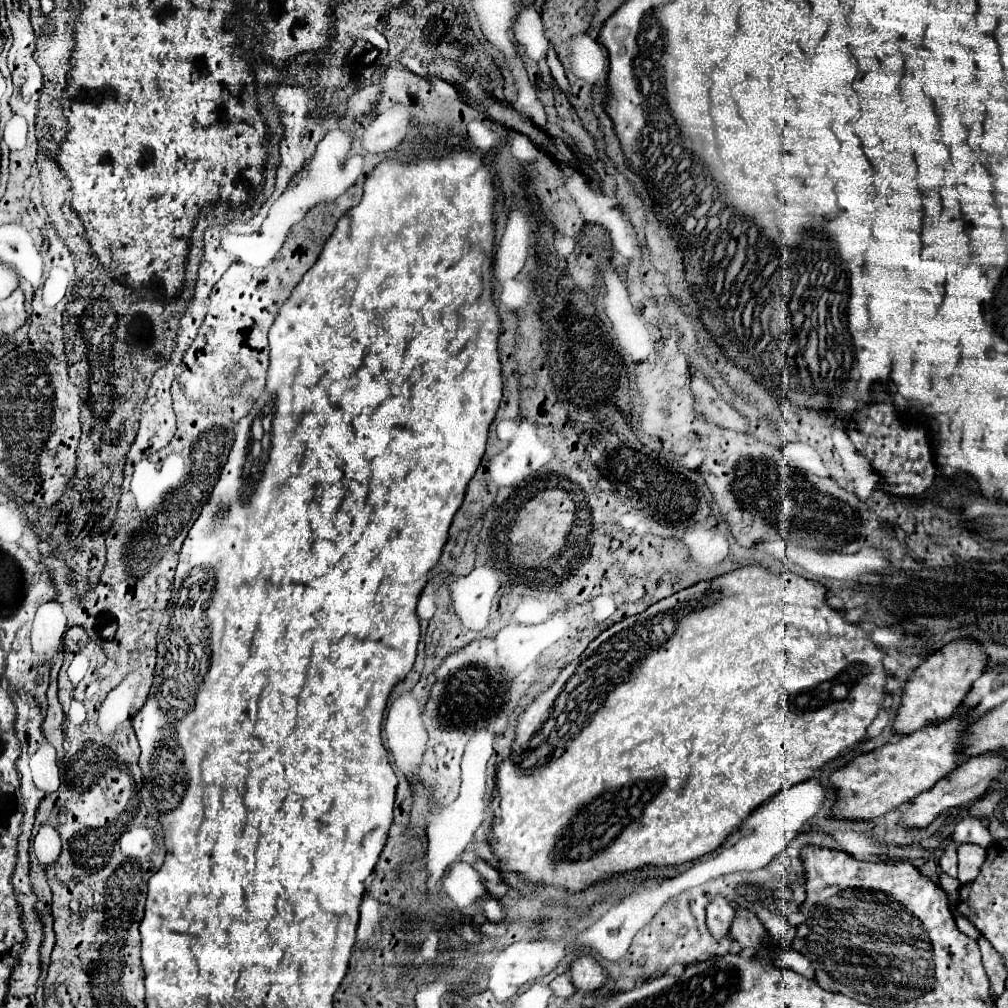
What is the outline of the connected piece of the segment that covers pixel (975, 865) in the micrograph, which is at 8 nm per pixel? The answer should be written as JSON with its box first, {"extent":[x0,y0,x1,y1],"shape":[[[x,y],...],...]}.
{"extent":[957,843,985,885],"shape":[[[969,843],[969,845],[961,845],[957,853],[959,853],[959,877],[957,879],[963,885],[967,885],[979,875],[981,863],[985,861],[985,849]]]}

